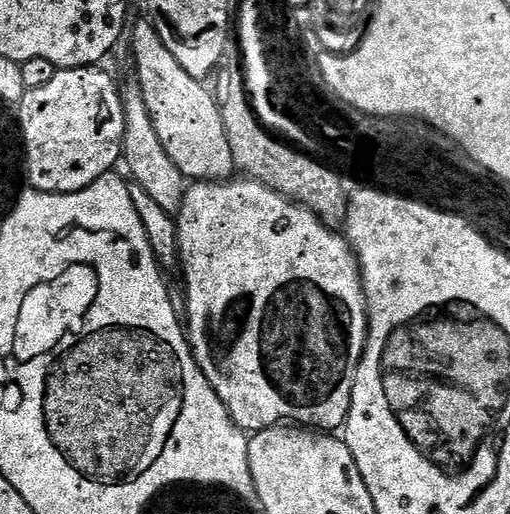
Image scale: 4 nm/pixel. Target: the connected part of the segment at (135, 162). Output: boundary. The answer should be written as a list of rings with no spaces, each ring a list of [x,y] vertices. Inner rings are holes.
[[[132,80],[132,83],[122,90],[124,100],[124,152],[122,155],[123,165],[128,165],[132,173],[131,181],[140,185],[150,194],[151,199],[164,209],[168,215],[175,215],[180,206],[184,203],[186,193],[186,179],[183,172],[170,160],[166,148],[162,148],[162,140],[158,140],[158,132],[154,128],[152,113],[146,108],[144,94],[140,90],[139,81]]]

